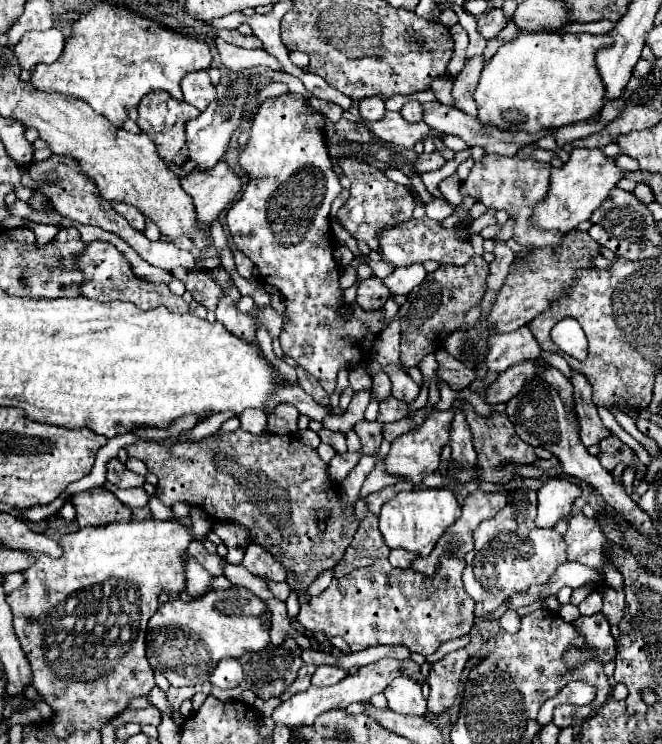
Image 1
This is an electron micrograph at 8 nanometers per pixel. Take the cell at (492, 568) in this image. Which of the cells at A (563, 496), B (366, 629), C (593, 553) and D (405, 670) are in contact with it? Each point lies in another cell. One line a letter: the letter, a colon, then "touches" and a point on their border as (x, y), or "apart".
A: touches (541, 526)
B: touches (465, 589)
C: touches (565, 546)
D: apart

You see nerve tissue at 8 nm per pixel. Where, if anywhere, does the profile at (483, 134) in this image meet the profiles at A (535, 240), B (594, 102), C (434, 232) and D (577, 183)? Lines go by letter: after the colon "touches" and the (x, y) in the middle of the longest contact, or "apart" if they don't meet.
A: touches (501, 154)
B: touches (514, 130)
C: apart
D: apart

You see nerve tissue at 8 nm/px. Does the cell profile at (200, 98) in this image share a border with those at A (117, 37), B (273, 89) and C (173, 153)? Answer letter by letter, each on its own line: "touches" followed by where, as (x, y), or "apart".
A: touches (184, 76)
B: apart
C: touches (192, 105)

